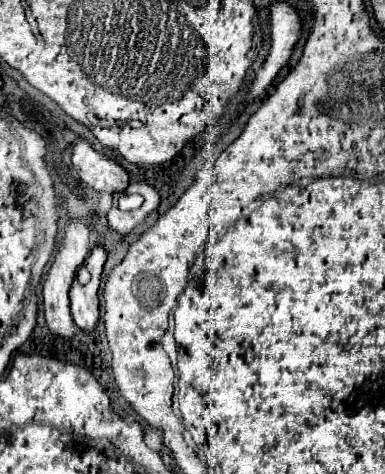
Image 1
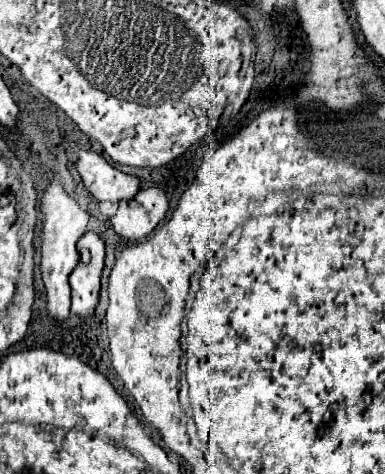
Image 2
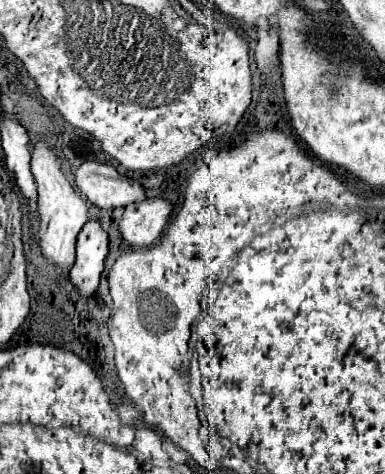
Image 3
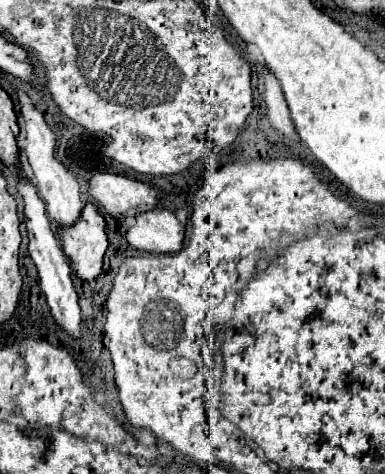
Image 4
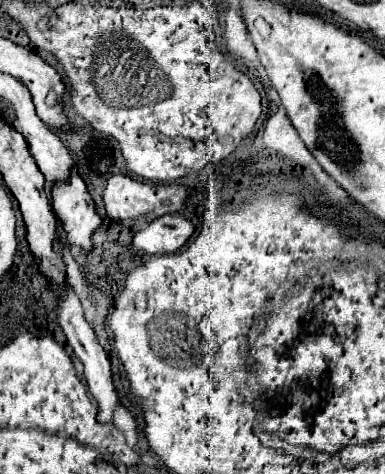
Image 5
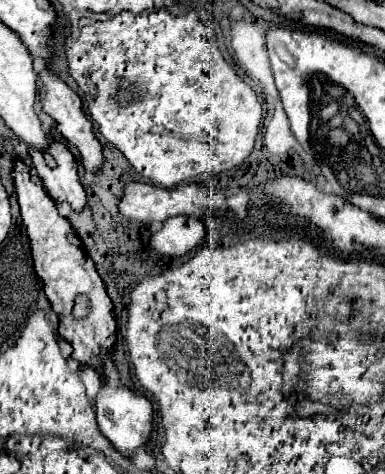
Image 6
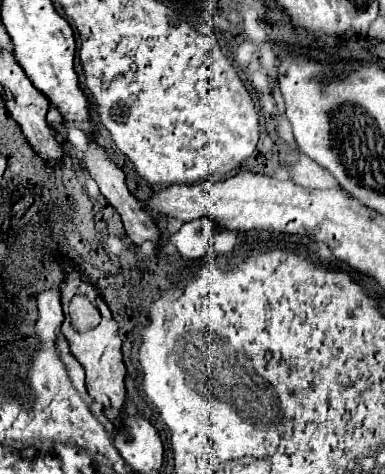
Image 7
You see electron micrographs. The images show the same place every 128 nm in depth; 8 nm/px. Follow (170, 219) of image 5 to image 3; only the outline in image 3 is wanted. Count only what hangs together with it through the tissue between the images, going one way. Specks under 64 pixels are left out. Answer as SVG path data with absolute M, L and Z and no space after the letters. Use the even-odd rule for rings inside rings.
M162 198L130 204L124 208L124 216L120 220L120 232L124 240L128 240L130 244L148 248L160 240L160 236L168 228L170 216L172 216L172 204Z

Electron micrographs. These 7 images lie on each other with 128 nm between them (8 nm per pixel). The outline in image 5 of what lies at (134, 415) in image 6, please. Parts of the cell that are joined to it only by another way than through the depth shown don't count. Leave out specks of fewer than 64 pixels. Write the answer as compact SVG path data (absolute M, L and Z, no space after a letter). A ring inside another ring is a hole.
M66 286L56 302L58 302L58 320L60 320L60 326L62 326L64 334L66 334L66 338L68 338L68 344L74 348L74 354L84 362L84 374L86 374L86 380L88 380L88 392L98 402L98 422L100 424L110 424L112 416L114 416L114 408L120 406L120 396L118 396L118 390L114 386L110 360L108 360L104 348L98 344L94 330L86 322L82 304L80 304L78 296L72 292L72 288Z

